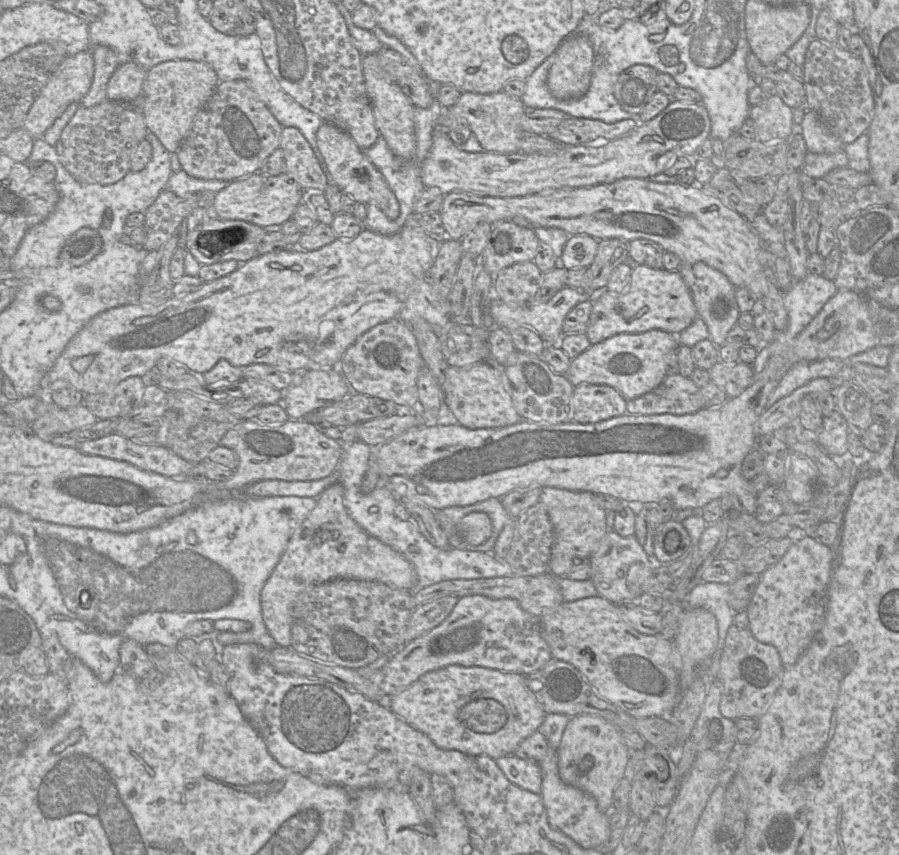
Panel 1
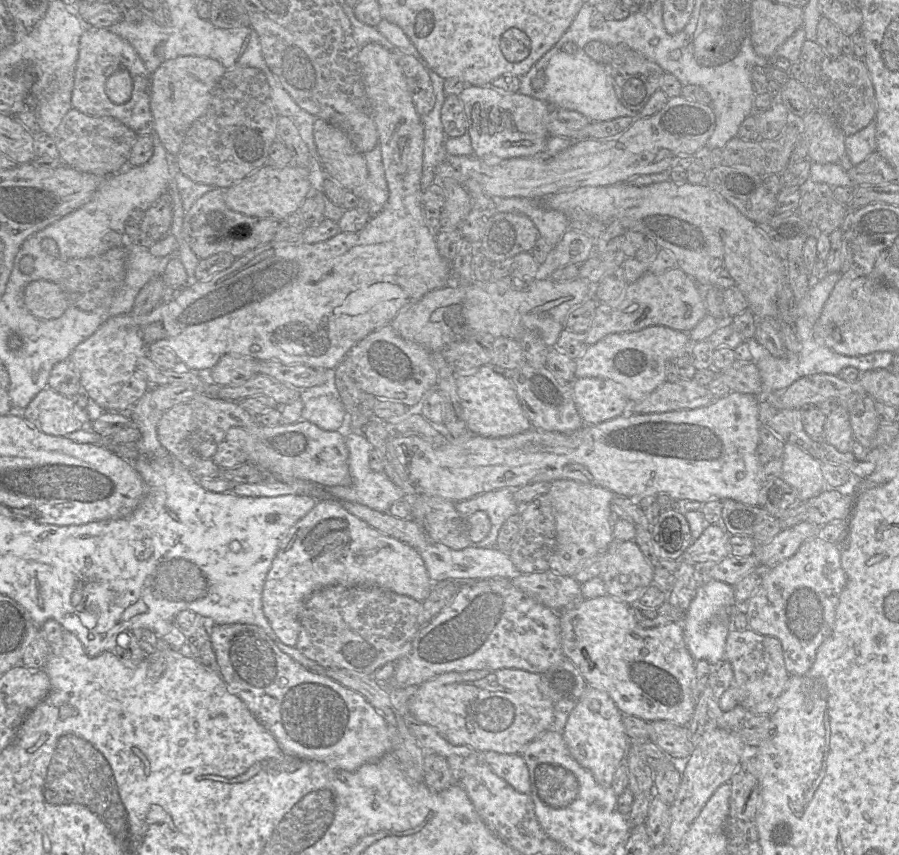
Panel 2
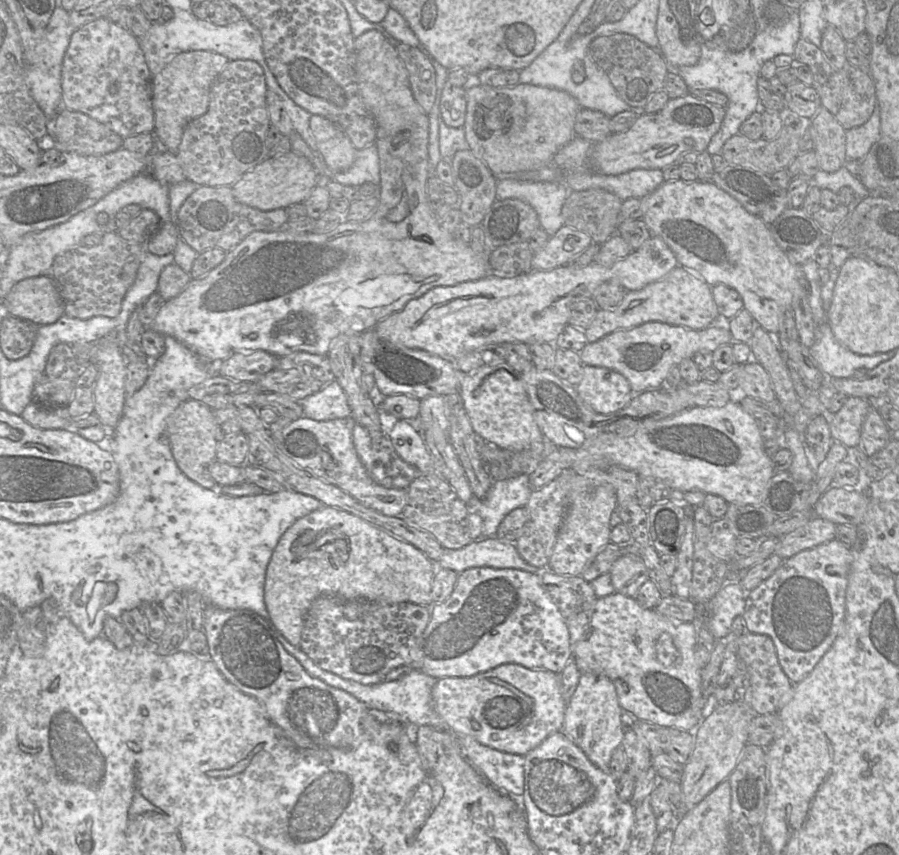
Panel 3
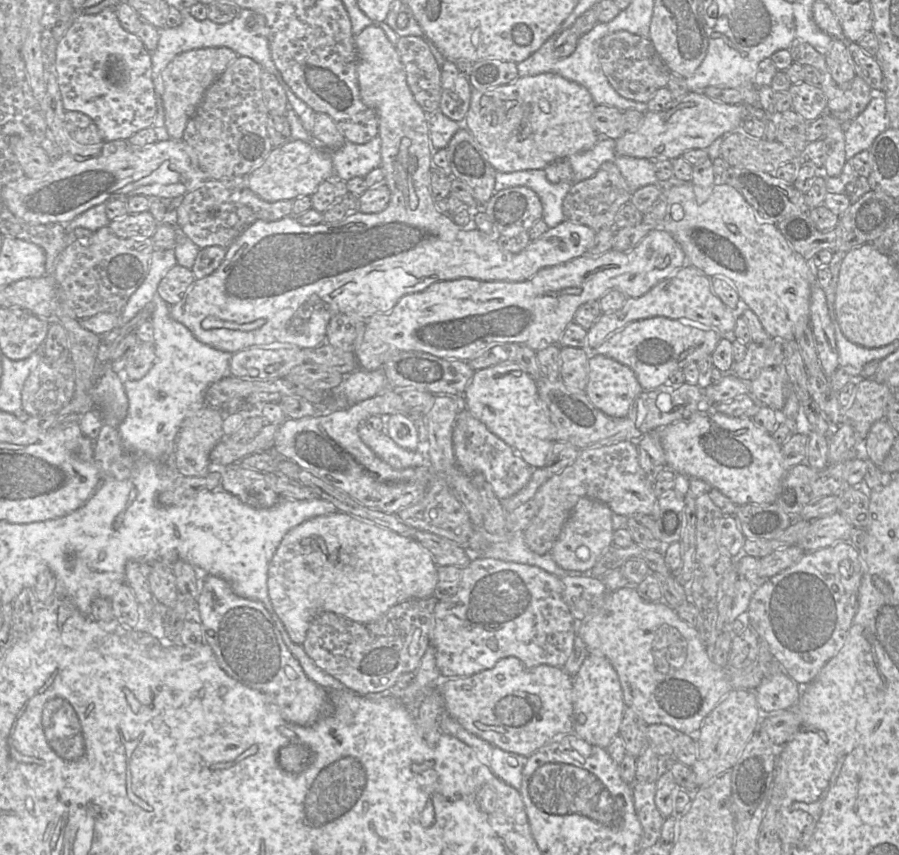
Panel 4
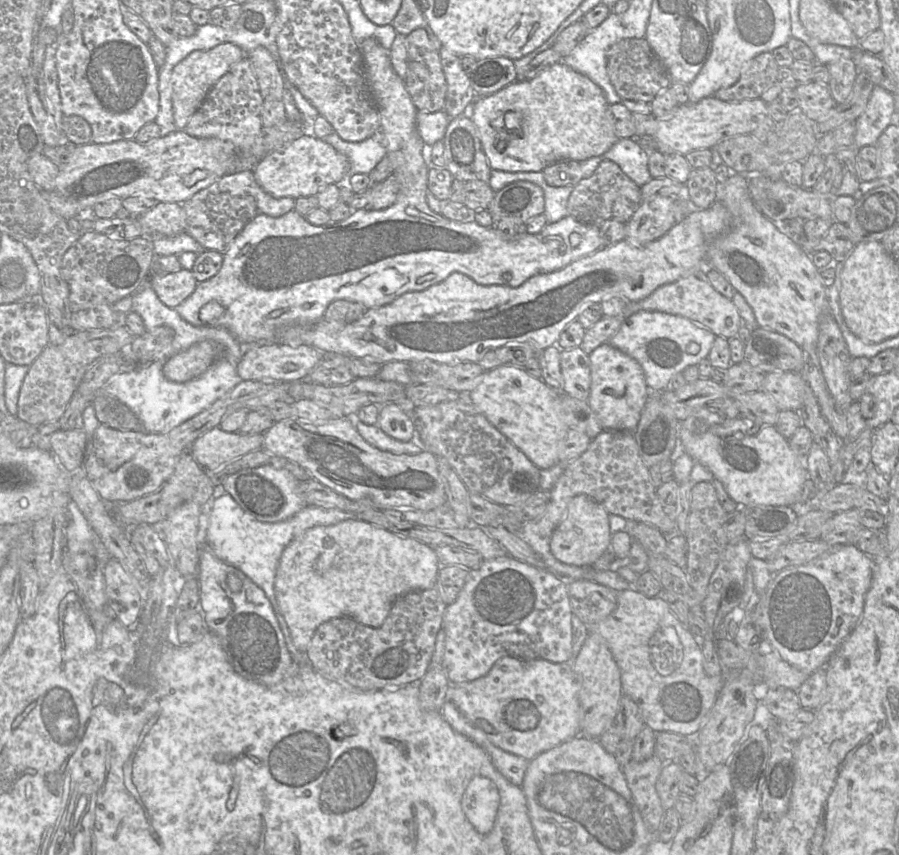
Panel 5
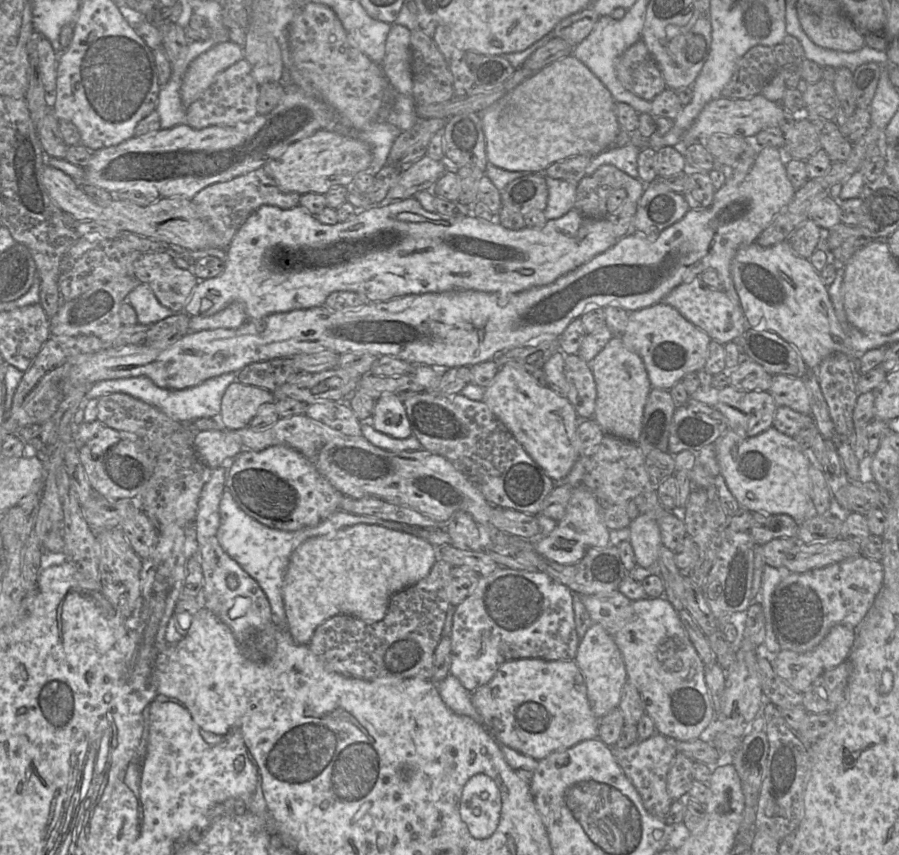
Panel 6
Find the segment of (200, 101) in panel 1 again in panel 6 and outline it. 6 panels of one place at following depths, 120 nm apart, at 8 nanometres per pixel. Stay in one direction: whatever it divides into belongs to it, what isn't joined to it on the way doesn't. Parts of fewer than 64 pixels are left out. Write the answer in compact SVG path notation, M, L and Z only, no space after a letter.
M231 41L218 43L199 55L183 77L180 95L184 107L197 100L220 72L242 59L244 48Z

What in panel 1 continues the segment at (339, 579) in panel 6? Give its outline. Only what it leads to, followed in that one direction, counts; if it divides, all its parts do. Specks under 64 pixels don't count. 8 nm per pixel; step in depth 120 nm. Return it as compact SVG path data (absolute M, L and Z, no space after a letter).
M340 483L326 488L317 505L295 529L286 550L261 591L262 616L277 646L290 647L293 608L297 599L311 587L335 579L378 581L397 589L414 591L416 573L400 553L364 531L344 506Z

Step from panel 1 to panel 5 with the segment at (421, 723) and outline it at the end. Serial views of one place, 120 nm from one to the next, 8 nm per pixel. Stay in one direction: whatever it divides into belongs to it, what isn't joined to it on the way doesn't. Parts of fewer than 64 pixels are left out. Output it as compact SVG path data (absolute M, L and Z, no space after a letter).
M499 659L490 671L473 681L450 684L449 697L467 720L504 751L527 760L581 735L580 681L571 662L552 663L544 659Z

